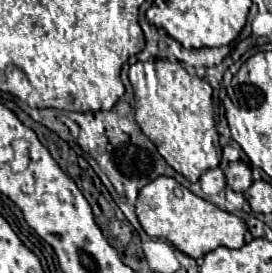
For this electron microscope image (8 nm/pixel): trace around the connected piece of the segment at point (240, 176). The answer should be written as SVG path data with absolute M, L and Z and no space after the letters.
M233 162L225 168L227 186L233 192L245 192L253 183L252 170L245 162Z

